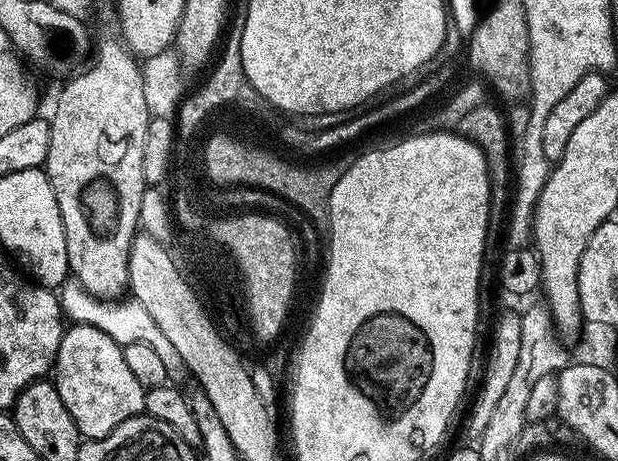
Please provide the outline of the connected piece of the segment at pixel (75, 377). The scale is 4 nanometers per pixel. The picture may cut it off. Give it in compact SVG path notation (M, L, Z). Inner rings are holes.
M73 324L62 333L55 363L55 385L82 439L106 438L123 420L145 413L146 387L141 386L125 354L107 332L94 326Z

